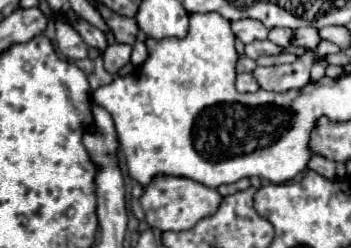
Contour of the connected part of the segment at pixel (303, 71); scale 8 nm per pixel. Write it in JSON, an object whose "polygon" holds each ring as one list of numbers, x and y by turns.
{"polygon":[[306,51,298,61,270,67,256,67,254,77,258,85,266,91,288,91,302,89,310,81,310,67,314,61,314,53]]}

